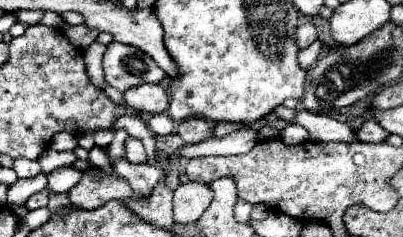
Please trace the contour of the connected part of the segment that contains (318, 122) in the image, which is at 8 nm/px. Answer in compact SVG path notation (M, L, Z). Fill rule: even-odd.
M298 111L296 117L292 121L286 119L278 119L272 129L276 133L280 133L284 127L288 127L290 123L298 123L302 127L308 129L312 141L356 141L352 137L352 129L346 123L340 123L336 119L332 119L330 115L324 113L312 113L312 111Z

